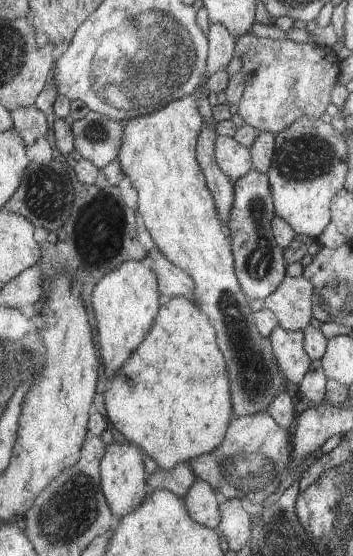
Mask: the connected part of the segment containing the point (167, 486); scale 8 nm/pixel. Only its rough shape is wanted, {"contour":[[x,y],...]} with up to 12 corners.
{"contour":[[188,464],[149,476],[151,491],[164,489],[183,499],[196,481]]}

